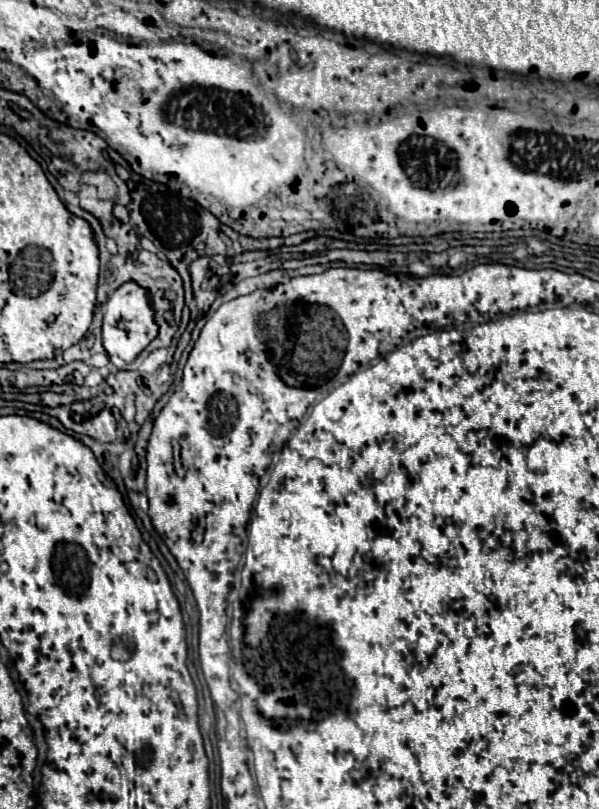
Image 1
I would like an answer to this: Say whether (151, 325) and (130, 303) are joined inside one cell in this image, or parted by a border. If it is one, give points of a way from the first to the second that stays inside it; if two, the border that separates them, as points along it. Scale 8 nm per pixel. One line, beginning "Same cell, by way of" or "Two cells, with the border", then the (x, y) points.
Same cell, by way of (143, 313)

